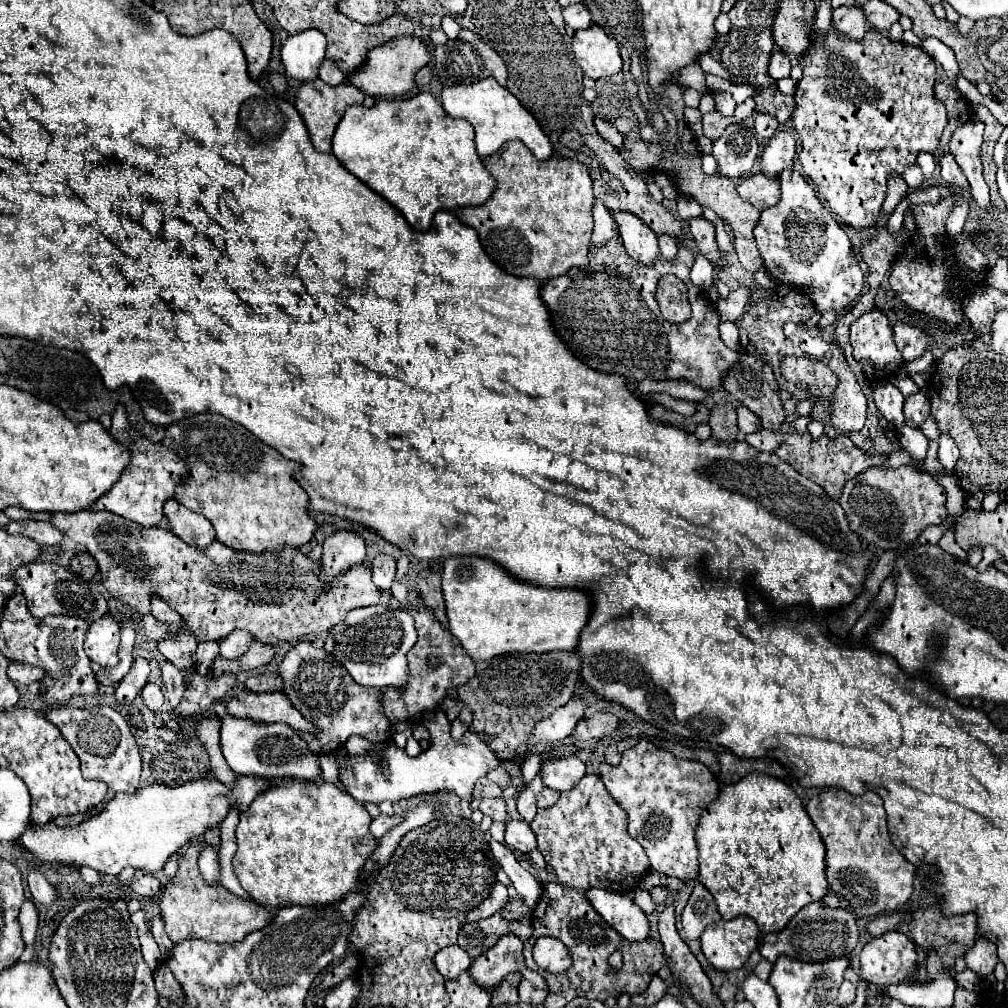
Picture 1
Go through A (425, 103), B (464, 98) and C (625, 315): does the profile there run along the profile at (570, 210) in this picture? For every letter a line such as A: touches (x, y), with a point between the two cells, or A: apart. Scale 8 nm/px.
A: touches (492, 192)
B: touches (524, 145)
C: touches (571, 267)

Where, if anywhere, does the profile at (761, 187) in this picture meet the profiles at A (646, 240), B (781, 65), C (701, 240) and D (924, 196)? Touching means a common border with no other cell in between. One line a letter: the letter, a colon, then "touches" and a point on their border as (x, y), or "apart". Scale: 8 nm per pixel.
A: apart
B: apart
C: apart
D: apart

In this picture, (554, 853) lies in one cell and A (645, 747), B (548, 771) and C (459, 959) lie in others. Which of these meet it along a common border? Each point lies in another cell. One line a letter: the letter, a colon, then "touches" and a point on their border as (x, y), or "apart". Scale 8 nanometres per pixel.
A: touches (627, 820)
B: touches (574, 786)
C: apart

